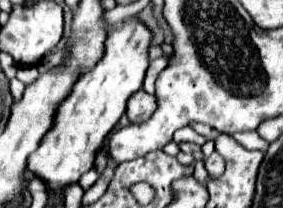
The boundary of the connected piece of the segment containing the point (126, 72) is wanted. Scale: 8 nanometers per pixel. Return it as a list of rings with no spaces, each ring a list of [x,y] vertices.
[[[130,17],[108,33],[102,59],[90,71],[84,71],[64,101],[58,103],[48,135],[44,135],[40,147],[28,157],[28,171],[44,179],[48,187],[62,191],[66,183],[78,181],[94,167],[96,149],[126,111],[128,97],[142,89],[142,81],[150,65],[148,51],[152,39],[154,35],[150,27],[140,17]]]

